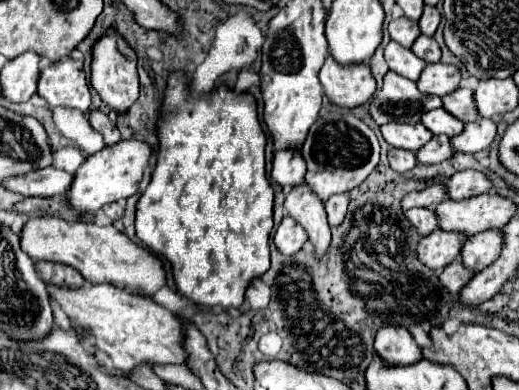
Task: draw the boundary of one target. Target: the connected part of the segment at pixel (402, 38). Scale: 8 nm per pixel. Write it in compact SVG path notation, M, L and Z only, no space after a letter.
M401 16L401 18L397 18L389 24L389 34L401 46L411 48L413 42L421 36L421 30L419 30L419 24L415 20L409 20L409 18Z

